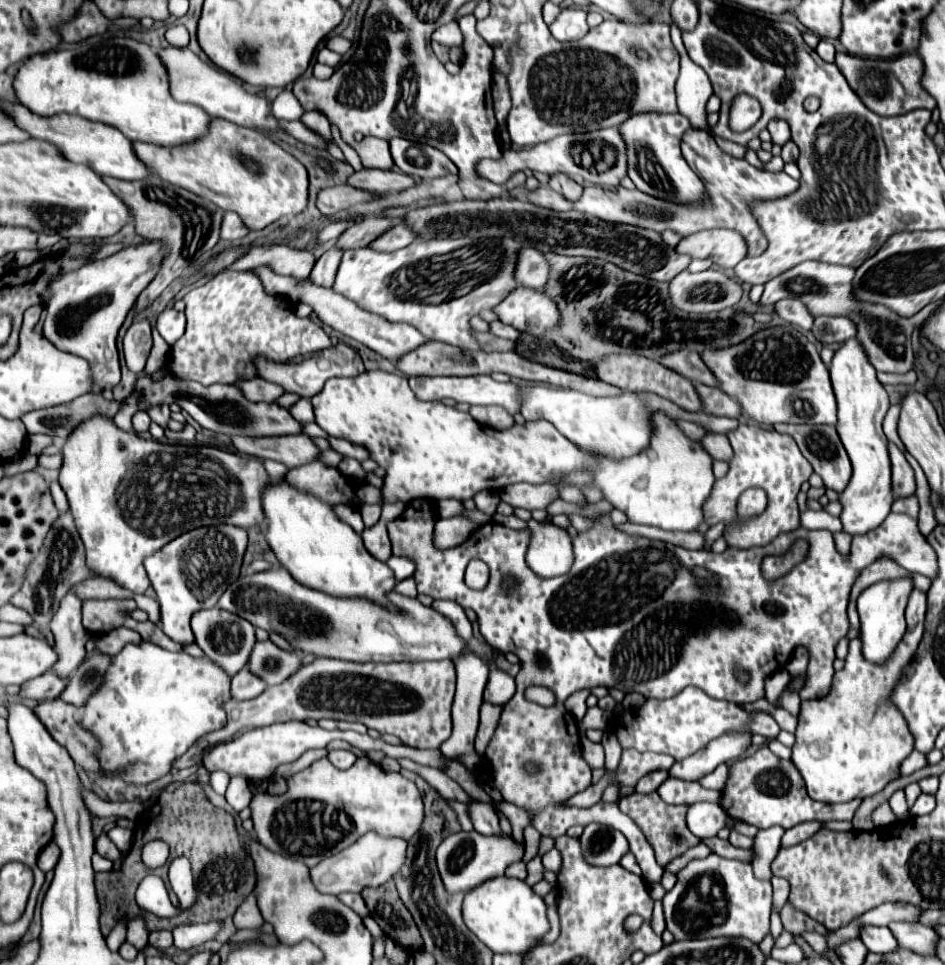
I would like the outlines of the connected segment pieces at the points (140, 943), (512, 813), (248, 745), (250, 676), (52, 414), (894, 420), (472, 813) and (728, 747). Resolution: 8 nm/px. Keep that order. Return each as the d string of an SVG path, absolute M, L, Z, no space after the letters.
M134 917L132 921L130 921L130 925L128 925L128 941L132 943L132 945L136 945L138 949L142 949L142 947L146 947L148 945L148 935L150 935L150 931L148 931L148 927L146 927L146 921L144 921L144 917Z
M502 803L500 809L502 809L502 813L508 817L508 821L510 821L510 825L512 825L512 831L514 831L514 837L520 839L520 841L524 841L522 829L530 825L530 813L524 811L524 809L518 809L518 807L512 805L512 803Z
M292 721L292 723L276 723L268 725L268 727L260 727L254 733L244 733L228 743L222 743L222 745L214 747L204 757L202 763L206 765L208 771L222 769L222 771L228 771L230 775L244 775L246 779L268 779L278 765L296 761L304 751L316 749L316 747L326 747L334 739L344 739L362 751L386 751L386 753L390 751L390 747L386 743L372 739L370 735L360 735L356 731L326 731L318 725L310 727L302 721Z
M248 667L232 677L232 697L234 699L254 699L266 689L266 683L254 675Z
M86 393L70 403L36 409L20 417L28 433L44 433L50 437L66 439L78 423L90 419L94 413L114 417L120 409L120 401L106 401L100 393Z
M898 403L890 405L890 409L888 409L888 413L886 413L884 421L882 421L882 429L884 429L884 435L888 437L888 441L892 441L892 443L902 451L902 453L906 453L906 447L902 445L902 441L900 441L900 437L898 437L898 433L896 433L896 425L898 425L898 411L900 411Z
M472 799L466 807L468 807L468 817L472 819L472 825L478 833L484 833L484 835L500 833L498 817L496 817L496 811L494 811L492 803Z
M728 731L700 749L700 753L694 753L684 761L676 761L670 767L670 775L684 781L698 781L702 775L714 771L720 763L732 763L742 757L750 745L752 733Z

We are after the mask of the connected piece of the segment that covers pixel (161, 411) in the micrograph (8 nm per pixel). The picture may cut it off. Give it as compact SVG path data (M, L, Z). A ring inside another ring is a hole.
M152 405L146 409L146 413L150 415L150 419L162 427L166 427L166 421L170 419L170 409L168 405Z

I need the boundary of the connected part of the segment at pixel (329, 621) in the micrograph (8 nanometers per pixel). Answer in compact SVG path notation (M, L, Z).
M278 567L278 569L270 569L270 571L262 571L262 573L252 573L252 575L246 575L246 577L240 577L236 583L232 583L226 593L220 597L218 605L230 613L236 613L240 617L244 617L246 621L250 621L254 627L262 627L266 631L274 631L274 629L282 629L280 635L296 649L296 651L302 651L302 653L310 653L314 657L330 657L330 659L342 659L342 661L356 661L356 663L392 663L392 661L442 661L442 659L454 659L456 655L460 655L460 651L466 647L464 639L456 633L452 621L448 617L444 617L442 613L434 611L432 607L424 607L418 599L410 599L410 597L404 597L404 595L398 595L398 593L390 593L388 599L402 609L402 613L398 611L388 611L386 607L380 607L372 601L366 601L366 599L338 599L338 597L332 597L332 595L326 595L326 593L320 593L320 591L314 591L314 589L308 589L304 585L300 585L298 581L292 579L292 575L284 569L284 567Z

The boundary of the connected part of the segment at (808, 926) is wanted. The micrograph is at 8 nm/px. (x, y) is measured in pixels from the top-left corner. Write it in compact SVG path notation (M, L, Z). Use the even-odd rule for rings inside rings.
M784 905L784 909L780 911L780 917L782 917L782 923L784 923L784 929L794 933L794 935L800 935L800 933L806 933L806 931L816 931L820 935L828 935L826 927L812 921L806 913L798 913L796 909L792 909L792 905Z

